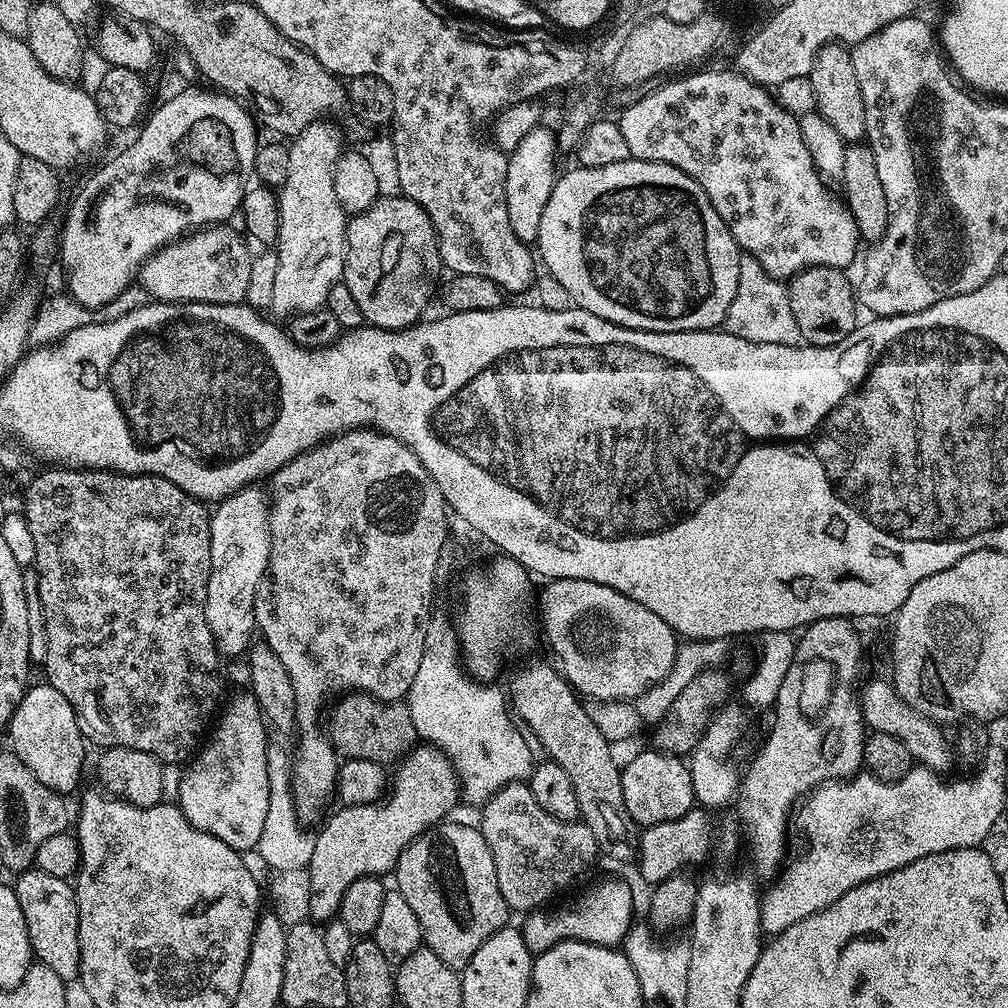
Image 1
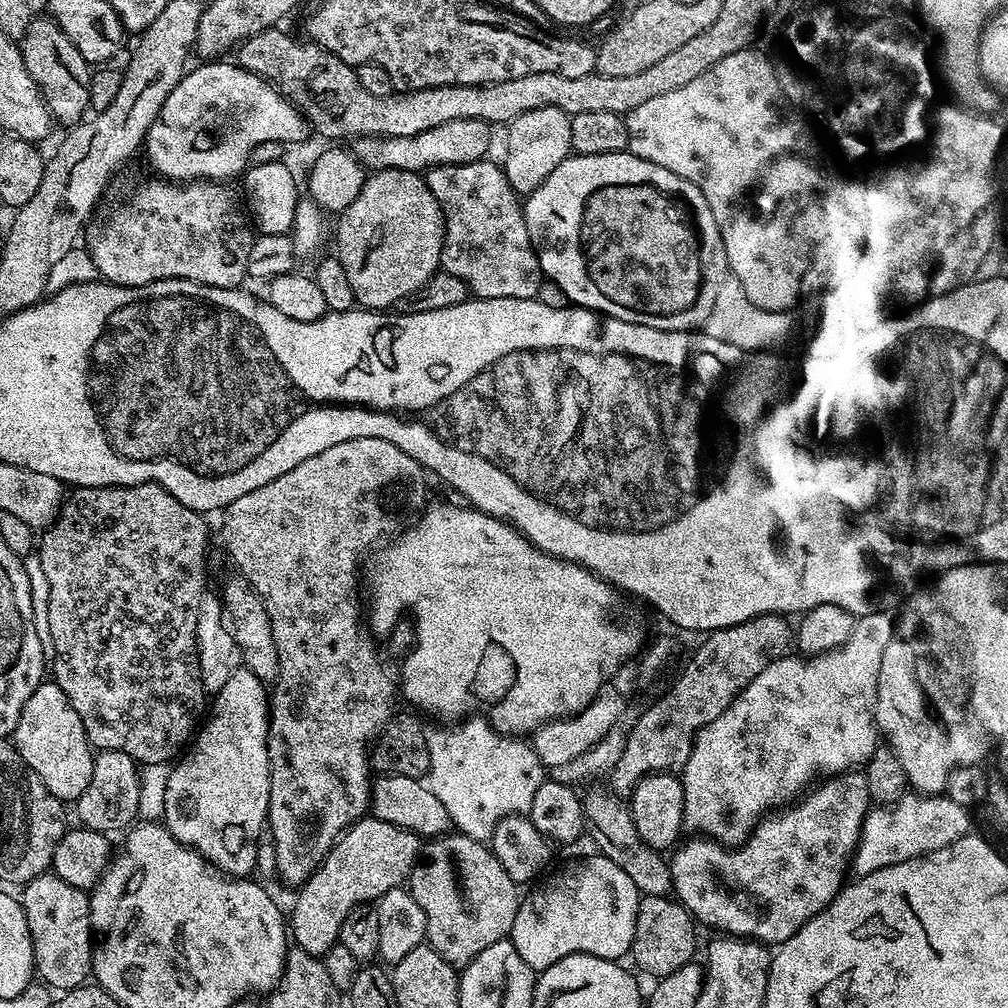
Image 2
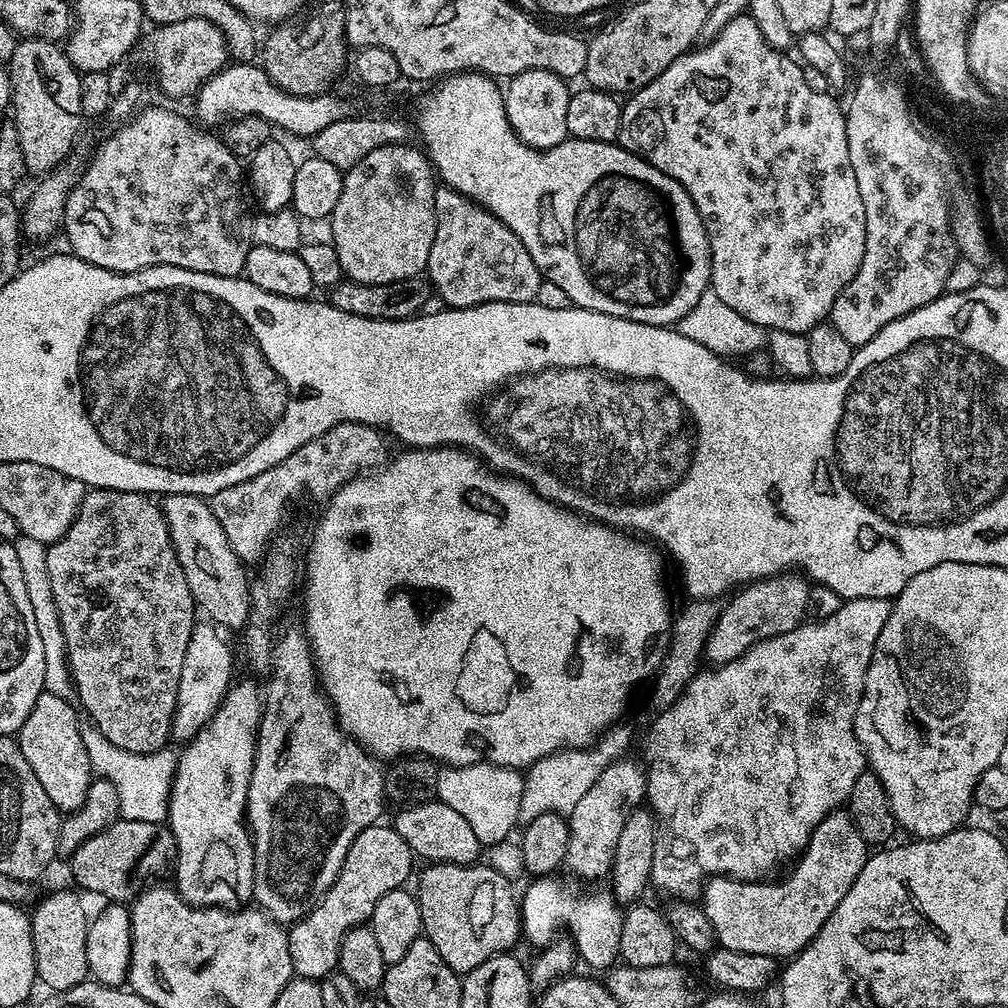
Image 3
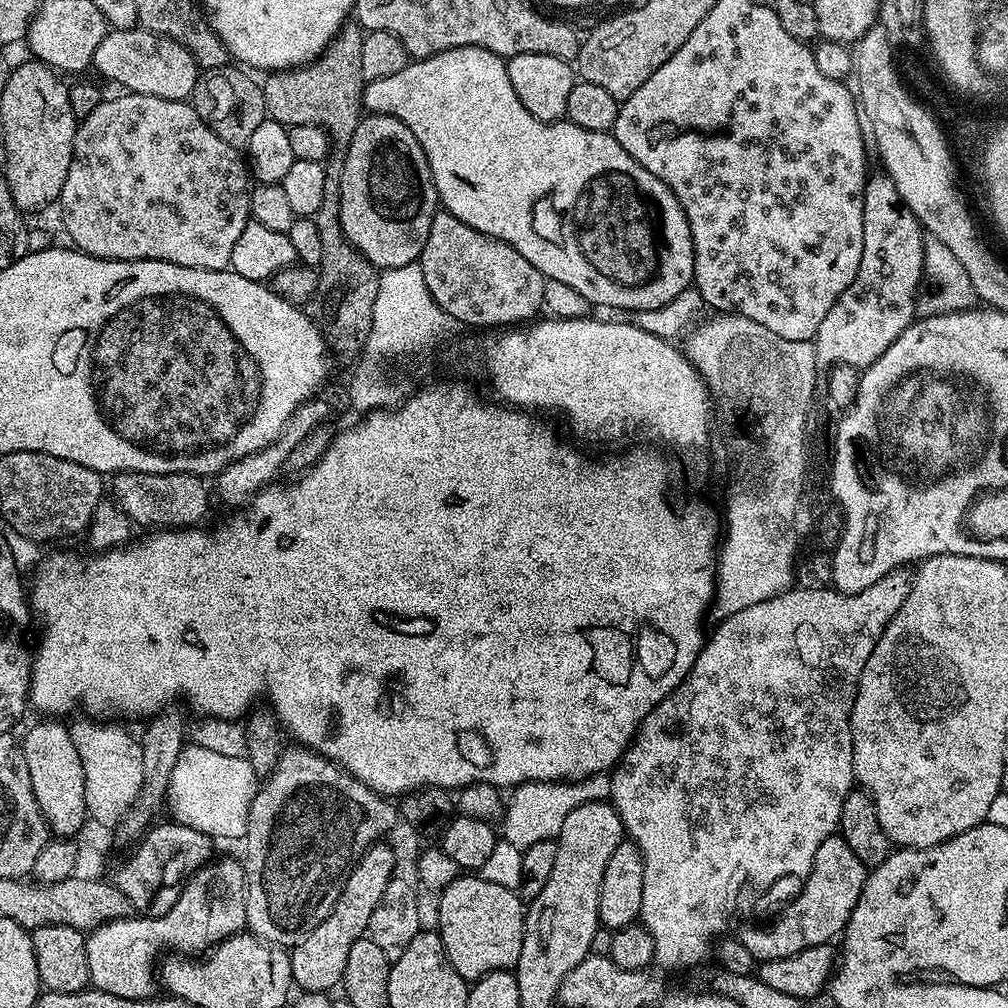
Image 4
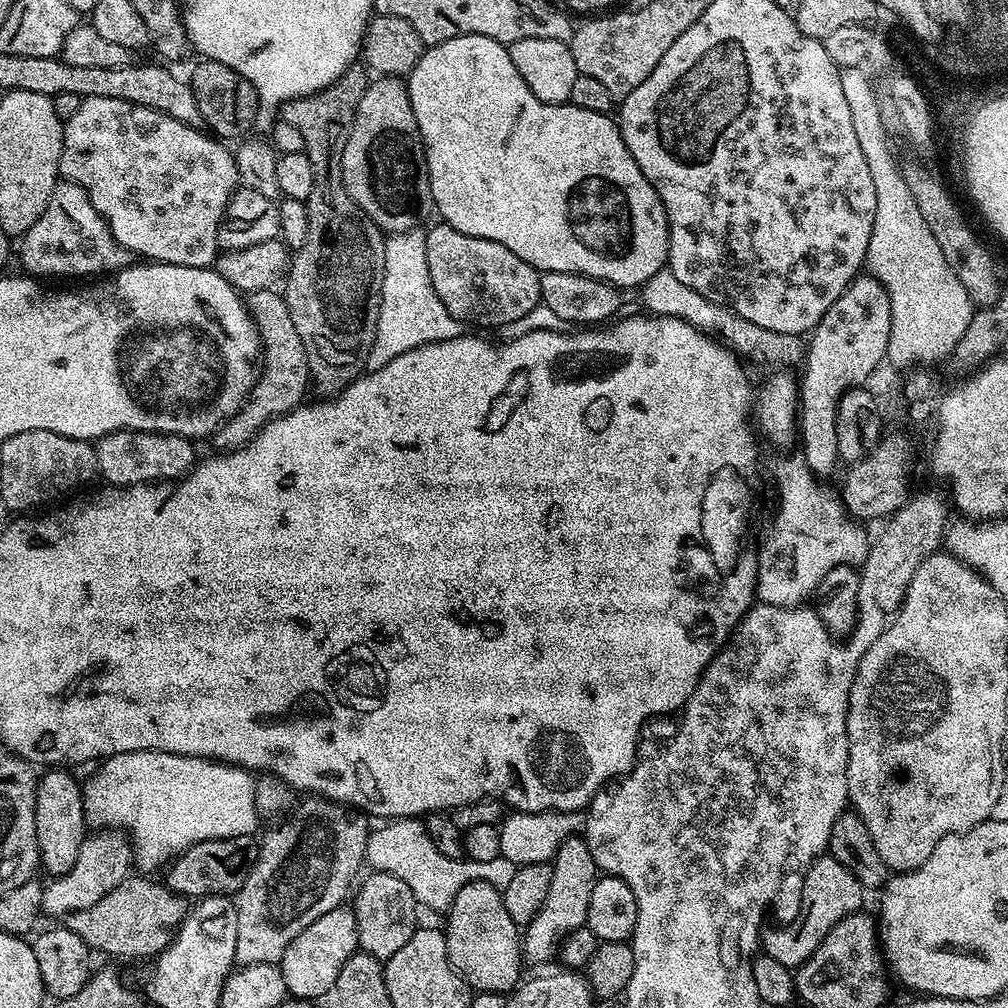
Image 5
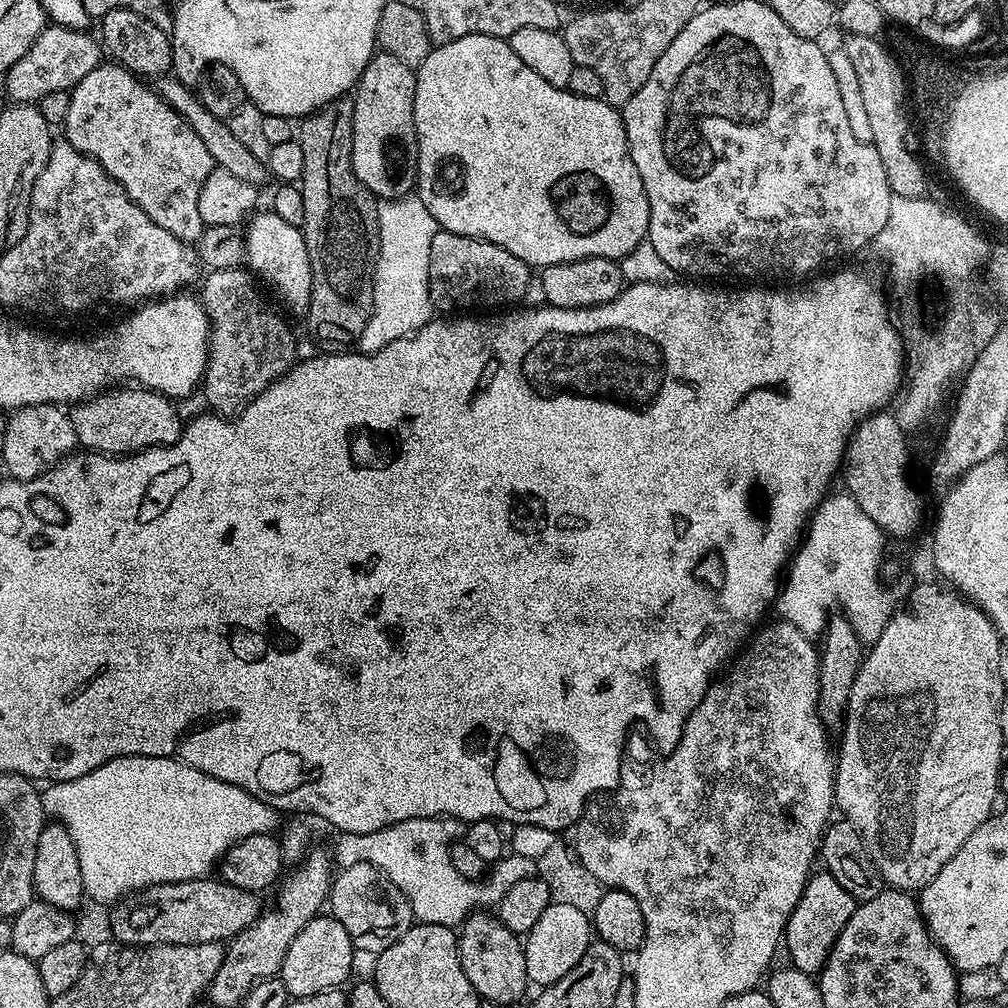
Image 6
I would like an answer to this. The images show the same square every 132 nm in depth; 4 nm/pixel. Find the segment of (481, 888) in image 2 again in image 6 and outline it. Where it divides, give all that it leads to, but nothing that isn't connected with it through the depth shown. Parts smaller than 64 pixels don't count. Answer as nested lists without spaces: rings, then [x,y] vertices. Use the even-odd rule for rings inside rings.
[[[488,910],[473,911],[459,925],[458,954],[462,962],[462,970],[466,970],[466,978],[470,978],[470,986],[480,995],[481,1000],[489,1000],[498,1006],[516,1004],[530,988],[526,974],[526,954],[521,937],[511,932],[500,921],[499,915],[492,916]]]

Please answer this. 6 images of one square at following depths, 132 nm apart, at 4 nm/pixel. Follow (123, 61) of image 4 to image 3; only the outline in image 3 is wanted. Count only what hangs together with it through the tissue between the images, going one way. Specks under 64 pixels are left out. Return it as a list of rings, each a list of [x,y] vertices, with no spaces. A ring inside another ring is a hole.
[[[186,18],[186,22],[161,24],[151,30],[152,33],[149,31],[139,41],[138,52],[144,55],[146,63],[152,64],[161,90],[176,100],[183,96],[195,97],[203,84],[229,63],[228,47],[222,38],[222,30],[218,30],[214,22],[206,22],[206,18]]]

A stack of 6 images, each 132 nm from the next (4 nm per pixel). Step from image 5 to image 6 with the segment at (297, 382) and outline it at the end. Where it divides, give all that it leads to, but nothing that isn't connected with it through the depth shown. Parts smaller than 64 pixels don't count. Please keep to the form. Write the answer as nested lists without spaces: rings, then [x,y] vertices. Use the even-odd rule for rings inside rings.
[[[247,267],[214,268],[203,277],[204,285],[198,291],[198,299],[208,315],[208,364],[204,368],[202,392],[213,413],[231,417],[240,411],[252,397],[283,376],[298,359],[296,340],[288,324],[260,297],[256,289],[258,280]]]

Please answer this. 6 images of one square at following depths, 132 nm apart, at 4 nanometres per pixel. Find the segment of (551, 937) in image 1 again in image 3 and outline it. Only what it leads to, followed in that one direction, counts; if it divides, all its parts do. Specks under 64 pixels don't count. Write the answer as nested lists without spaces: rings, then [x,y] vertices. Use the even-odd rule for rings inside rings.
[[[545,876],[533,879],[532,883],[526,890],[524,896],[522,894],[521,905],[521,929],[525,941],[528,940],[534,944],[536,948],[543,947],[544,940],[544,922],[575,922],[574,930],[574,946],[581,958],[592,968],[603,970],[613,967],[620,955],[620,932],[622,932],[623,909],[619,901],[611,893],[609,889],[604,890],[583,890],[583,883],[577,879],[565,876]]]

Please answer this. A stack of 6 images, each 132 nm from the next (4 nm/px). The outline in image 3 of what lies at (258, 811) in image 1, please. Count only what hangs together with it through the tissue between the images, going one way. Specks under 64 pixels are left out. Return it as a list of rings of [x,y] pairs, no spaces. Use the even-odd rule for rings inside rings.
[[[244,680],[233,683],[224,695],[220,708],[210,718],[210,722],[200,729],[200,733],[191,742],[183,745],[184,753],[179,753],[176,761],[176,777],[172,780],[172,793],[168,799],[167,826],[176,839],[176,855],[174,857],[174,869],[176,868],[176,881],[174,887],[181,898],[187,904],[193,904],[195,908],[226,908],[235,910],[247,905],[253,899],[254,890],[254,850],[252,849],[252,833],[246,827],[246,813],[248,811],[248,791],[250,790],[250,774],[252,773],[252,759],[256,757],[256,730],[260,726],[260,714],[262,711],[262,688],[261,685],[251,684]]]

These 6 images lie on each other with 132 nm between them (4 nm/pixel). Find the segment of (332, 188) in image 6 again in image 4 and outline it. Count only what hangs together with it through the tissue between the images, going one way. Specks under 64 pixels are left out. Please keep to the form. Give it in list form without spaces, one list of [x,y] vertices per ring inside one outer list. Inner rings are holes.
[[[346,22],[324,52],[310,64],[272,70],[262,80],[264,110],[271,119],[293,128],[318,126],[326,130],[331,143],[347,149],[362,119],[365,79],[362,74],[362,42],[366,32],[355,22]],[[325,198],[315,214],[318,233],[322,238],[322,258],[318,267],[316,293],[306,311],[320,327],[324,343],[340,356],[359,357],[372,332],[374,298],[378,298],[380,272],[351,244],[340,225],[340,201]]]

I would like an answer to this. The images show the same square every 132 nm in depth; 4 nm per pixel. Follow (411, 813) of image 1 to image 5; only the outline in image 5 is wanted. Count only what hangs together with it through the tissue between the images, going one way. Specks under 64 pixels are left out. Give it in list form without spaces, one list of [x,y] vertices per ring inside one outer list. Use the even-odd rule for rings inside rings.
[[[341,906],[322,914],[290,946],[286,946],[286,954],[282,954],[279,970],[286,982],[288,996],[315,1002],[319,996],[324,996],[335,989],[338,974],[342,974],[342,966],[358,951],[358,922],[356,910],[352,906]]]

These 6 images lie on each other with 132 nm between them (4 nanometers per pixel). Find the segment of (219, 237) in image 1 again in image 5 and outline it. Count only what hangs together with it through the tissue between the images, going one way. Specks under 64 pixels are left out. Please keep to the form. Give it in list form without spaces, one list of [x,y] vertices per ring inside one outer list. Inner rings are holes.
[[[93,96],[83,97],[77,112],[74,113],[74,118],[70,118],[64,125],[64,153],[60,159],[60,174],[67,183],[82,186],[82,190],[88,192],[94,210],[98,210],[98,214],[106,221],[114,238],[123,248],[128,249],[129,253],[136,255],[137,252],[140,255],[137,257],[148,262],[177,264],[191,268],[212,268],[215,265],[218,255],[218,230],[224,220],[224,211],[241,183],[233,149],[227,143],[217,139],[215,135],[178,122],[178,118],[170,118],[170,114],[150,110],[146,106],[138,106],[122,98],[94,98]]]

